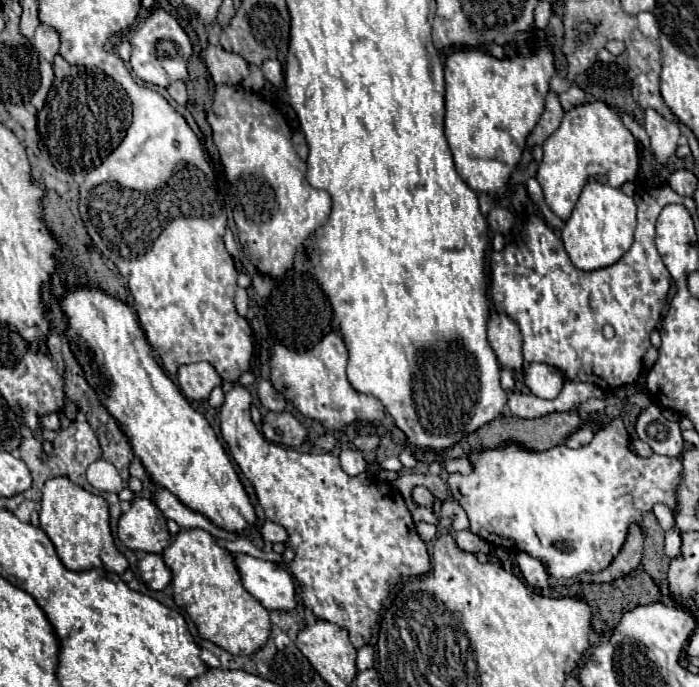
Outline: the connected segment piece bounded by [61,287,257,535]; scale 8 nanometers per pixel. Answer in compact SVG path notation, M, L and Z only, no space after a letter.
M87 287L67 291L61 297L61 309L69 317L67 335L85 379L121 423L155 485L169 489L181 503L205 515L219 529L237 535L255 529L255 507L223 445L207 419L187 403L153 359L135 311L99 289Z

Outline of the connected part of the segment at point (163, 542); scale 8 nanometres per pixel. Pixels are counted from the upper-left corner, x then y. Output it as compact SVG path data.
M151 499L131 503L131 509L119 519L117 535L125 547L145 553L161 553L171 543L165 517Z

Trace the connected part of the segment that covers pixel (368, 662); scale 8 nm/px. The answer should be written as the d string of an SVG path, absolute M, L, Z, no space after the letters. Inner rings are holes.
M363 645L357 653L357 669L365 671L369 667L373 667L373 649L369 645Z

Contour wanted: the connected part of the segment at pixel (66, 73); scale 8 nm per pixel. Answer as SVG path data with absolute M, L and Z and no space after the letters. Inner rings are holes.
M57 55L53 69L55 81L47 95L45 107L39 111L37 129L55 167L83 177L91 169L99 167L125 139L131 125L131 99L115 79L97 67L85 71L83 67L71 65Z

